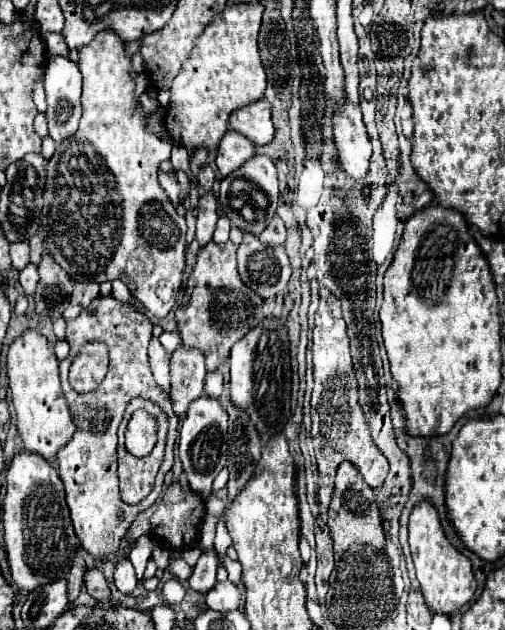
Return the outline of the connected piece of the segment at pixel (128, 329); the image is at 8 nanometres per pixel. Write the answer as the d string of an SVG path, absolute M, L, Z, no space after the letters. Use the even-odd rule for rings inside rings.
M96 297L76 319L68 321L66 341L70 345L70 355L60 361L60 381L62 389L72 413L72 421L76 425L76 433L64 447L58 449L58 475L66 489L66 501L70 507L72 523L76 535L80 537L84 549L92 557L108 557L118 551L120 541L126 537L130 525L138 517L138 513L146 511L162 493L164 477L170 473L174 465L174 445L179 436L179 417L172 411L170 397L156 385L150 363L148 363L148 343L152 339L152 321L140 313L136 307L124 305L114 297ZM88 341L104 341L110 351L110 369L108 377L98 385L98 389L90 393L76 393L68 383L68 367L72 359L78 355L80 347ZM132 397L148 397L168 413L170 433L166 445L166 459L163 459L162 469L156 476L156 487L152 495L146 497L144 503L128 505L120 501L119 479L117 475L117 431L124 409Z

